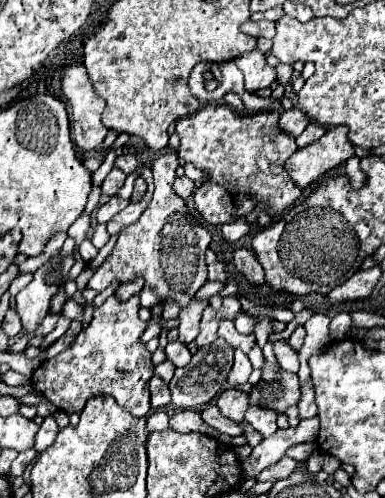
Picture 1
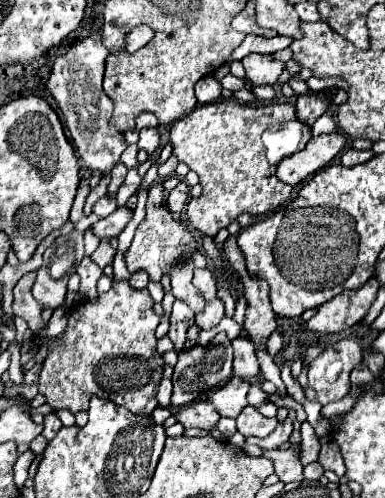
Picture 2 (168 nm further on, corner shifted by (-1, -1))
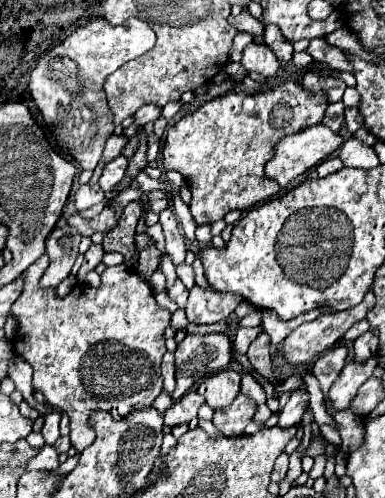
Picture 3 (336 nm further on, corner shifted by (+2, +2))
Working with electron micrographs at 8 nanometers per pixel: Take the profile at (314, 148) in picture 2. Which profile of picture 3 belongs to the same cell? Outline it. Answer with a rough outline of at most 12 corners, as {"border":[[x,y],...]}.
{"border":[[324,124],[282,138],[264,172],[282,188],[342,146]]}

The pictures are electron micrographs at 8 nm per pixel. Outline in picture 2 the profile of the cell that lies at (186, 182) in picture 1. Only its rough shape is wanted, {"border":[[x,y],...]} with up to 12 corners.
{"border":[[185,181],[169,193],[167,207],[173,213],[185,207],[189,187]]}

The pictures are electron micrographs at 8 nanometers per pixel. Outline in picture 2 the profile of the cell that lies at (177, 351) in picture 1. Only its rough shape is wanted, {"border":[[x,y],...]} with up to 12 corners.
{"border":[[179,299],[173,303],[169,339],[183,351],[185,333],[195,323],[193,311]]}

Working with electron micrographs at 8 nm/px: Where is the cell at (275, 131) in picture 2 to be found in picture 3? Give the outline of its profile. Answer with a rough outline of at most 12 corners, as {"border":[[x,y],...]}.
{"border":[[286,80],[218,96],[170,126],[162,166],[196,224],[276,196],[276,142],[328,96]]}

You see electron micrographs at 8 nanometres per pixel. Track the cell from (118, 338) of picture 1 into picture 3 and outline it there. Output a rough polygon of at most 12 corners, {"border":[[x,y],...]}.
{"border":[[126,264],[98,288],[24,272],[14,352],[70,416],[120,420],[162,392],[172,314]]}

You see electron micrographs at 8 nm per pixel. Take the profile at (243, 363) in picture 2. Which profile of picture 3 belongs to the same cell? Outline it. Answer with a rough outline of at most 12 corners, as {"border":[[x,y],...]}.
{"border":[[238,328],[234,350],[248,352],[248,346],[262,332],[258,328]]}

